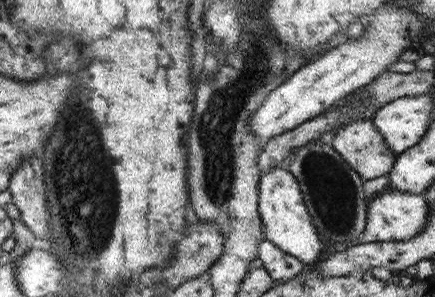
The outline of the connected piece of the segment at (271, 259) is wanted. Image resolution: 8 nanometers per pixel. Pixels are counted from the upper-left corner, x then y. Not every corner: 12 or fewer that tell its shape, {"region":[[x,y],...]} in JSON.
{"region":[[266,239],[256,256],[273,281],[287,281],[305,267]]}

